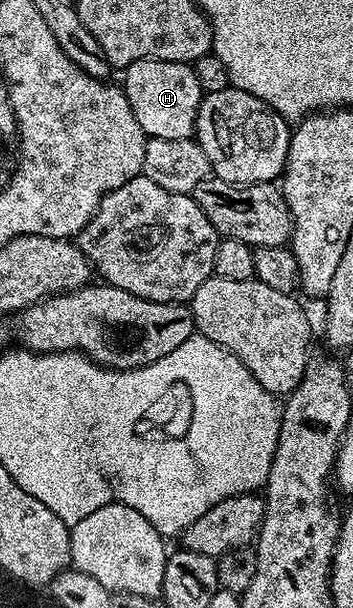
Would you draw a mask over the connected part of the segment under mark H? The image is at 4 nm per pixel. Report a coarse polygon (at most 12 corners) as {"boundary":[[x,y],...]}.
{"boundary":[[190,63],[124,67],[146,139],[194,137],[203,91]]}

